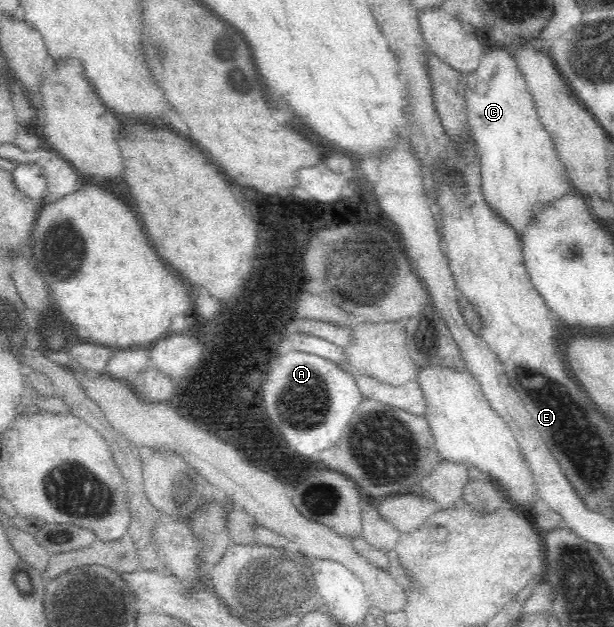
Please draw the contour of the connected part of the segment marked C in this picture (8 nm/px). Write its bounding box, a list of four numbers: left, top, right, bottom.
[464,44,572,234]

